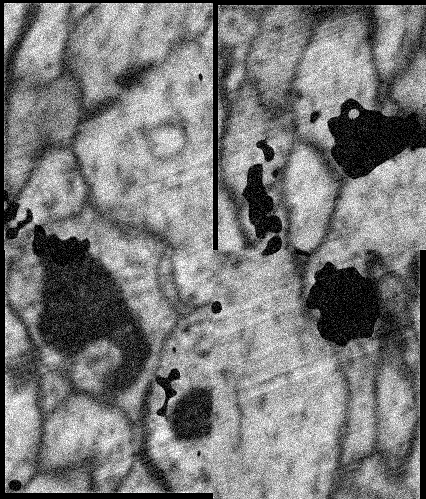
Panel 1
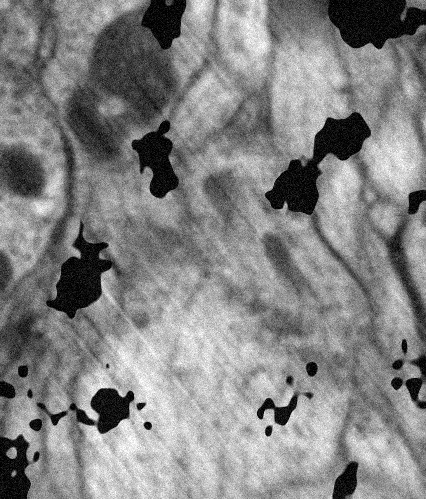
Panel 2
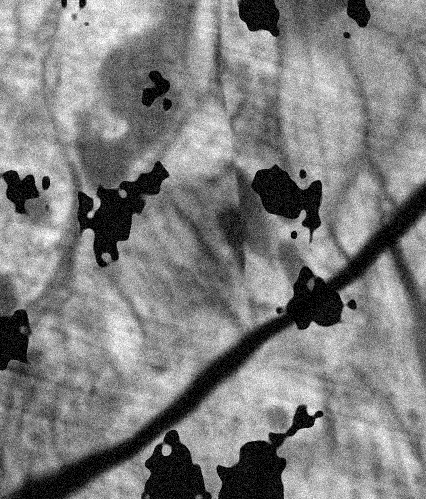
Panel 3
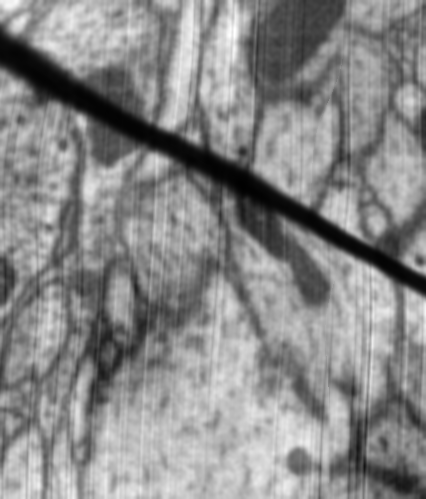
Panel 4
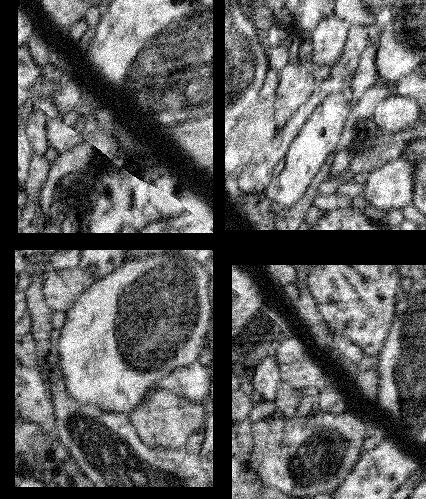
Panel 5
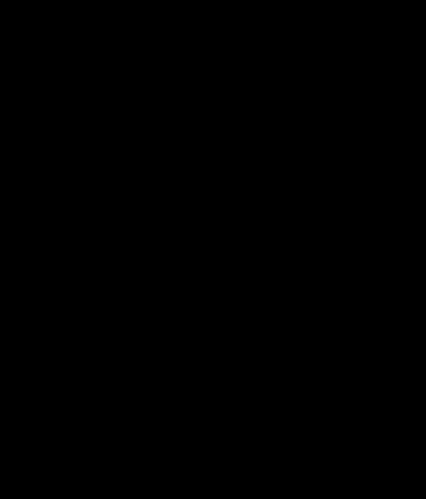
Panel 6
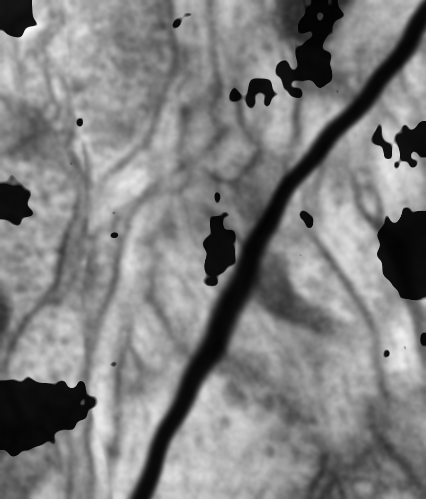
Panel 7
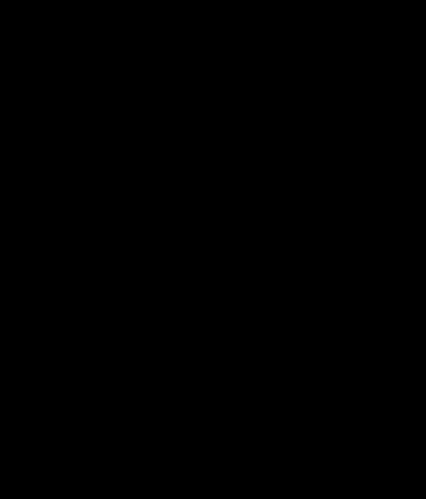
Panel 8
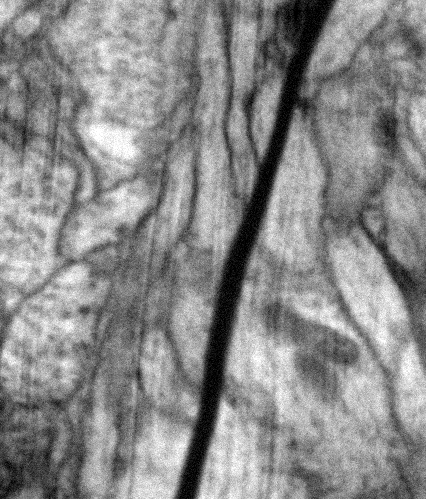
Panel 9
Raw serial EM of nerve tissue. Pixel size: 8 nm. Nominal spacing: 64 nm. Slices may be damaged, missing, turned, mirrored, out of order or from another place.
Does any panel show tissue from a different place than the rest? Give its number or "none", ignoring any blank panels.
5

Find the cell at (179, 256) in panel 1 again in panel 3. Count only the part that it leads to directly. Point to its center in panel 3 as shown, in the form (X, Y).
(23, 79)

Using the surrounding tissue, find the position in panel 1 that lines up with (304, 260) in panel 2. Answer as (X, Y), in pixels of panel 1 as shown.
(125, 13)

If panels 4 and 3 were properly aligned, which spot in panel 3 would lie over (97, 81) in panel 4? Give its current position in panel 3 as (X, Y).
(123, 62)

